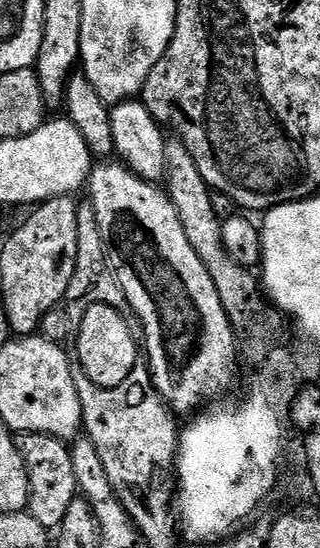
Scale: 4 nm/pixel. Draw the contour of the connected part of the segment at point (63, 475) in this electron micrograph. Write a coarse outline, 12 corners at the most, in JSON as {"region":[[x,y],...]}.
{"region":[[18,438],[29,475],[27,509],[58,530],[77,500],[68,442]]}

